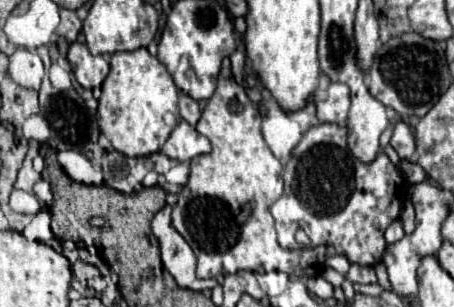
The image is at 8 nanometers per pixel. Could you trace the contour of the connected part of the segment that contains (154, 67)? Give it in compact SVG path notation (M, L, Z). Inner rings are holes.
M147 48L115 52L111 66L113 72L103 80L103 94L99 98L99 130L111 140L113 148L125 156L145 158L159 152L181 120L177 106L179 90L173 78L167 68L147 52Z

